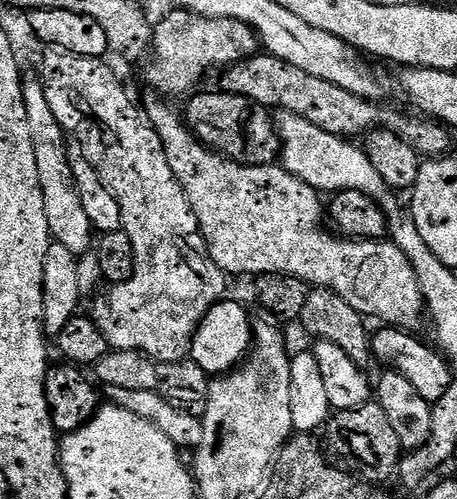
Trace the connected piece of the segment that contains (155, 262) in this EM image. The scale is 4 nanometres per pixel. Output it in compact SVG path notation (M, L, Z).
M59 50L45 53L42 83L46 102L50 102L50 110L54 110L54 118L58 118L65 133L84 151L98 178L102 178L106 190L114 194L118 210L122 210L123 232L130 238L132 277L120 284L112 284L108 288L108 297L98 297L92 304L90 318L98 330L102 330L109 349L141 352L143 356L156 361L157 365L173 364L185 359L200 319L225 299L224 287L230 283L229 277L210 258L198 218L194 218L194 210L178 178L174 178L170 162L166 162L162 138L158 138L145 113L136 109L135 102L128 97L123 82L112 73L111 66L104 64L108 62L72 56Z

